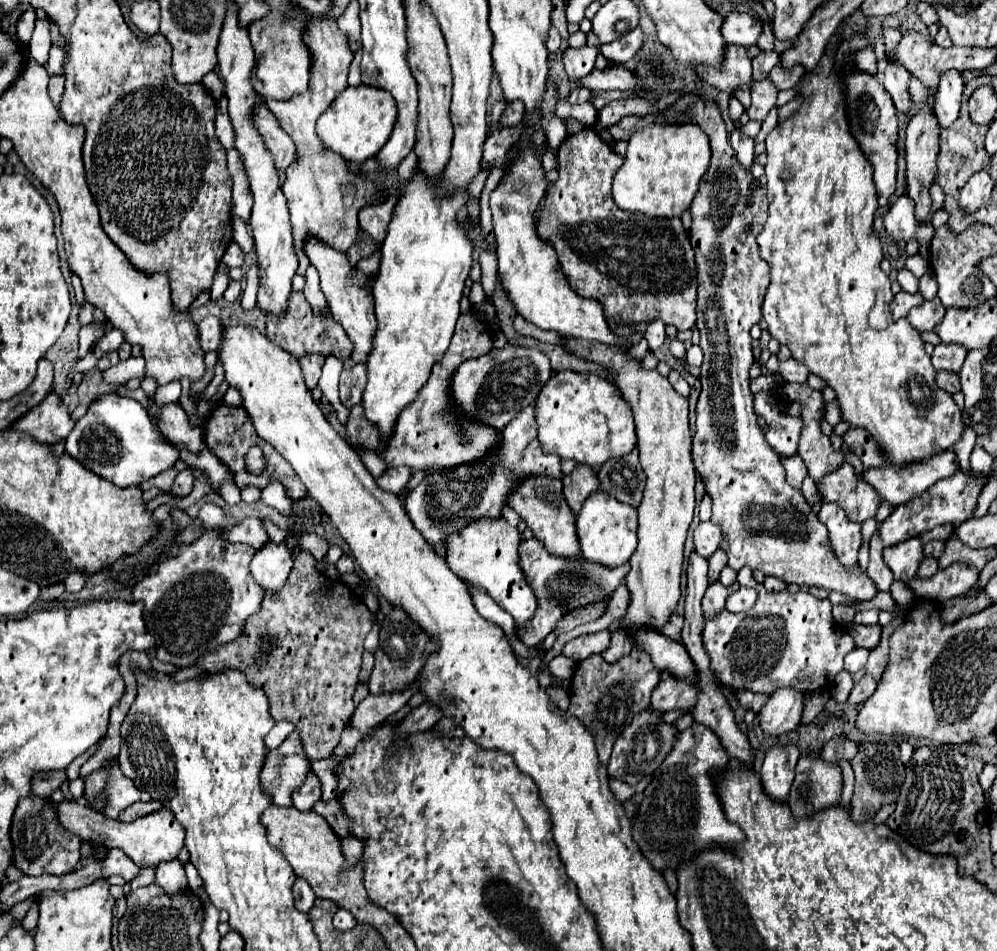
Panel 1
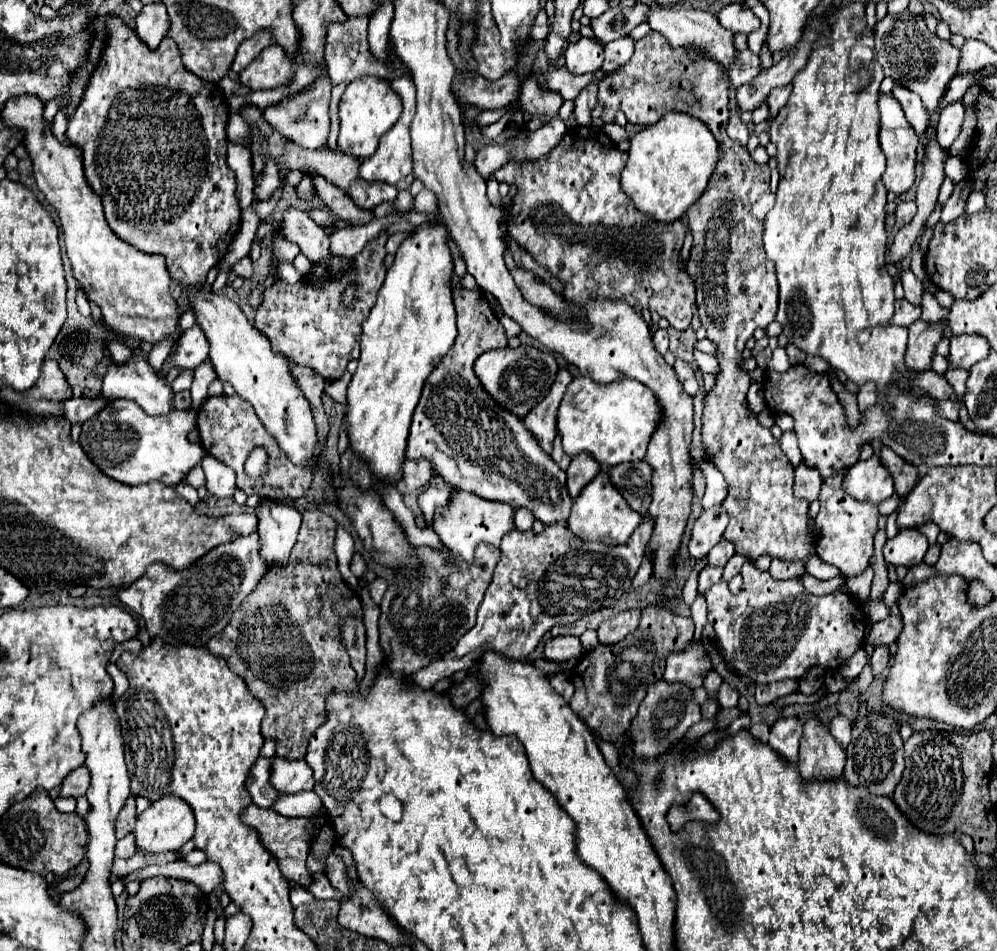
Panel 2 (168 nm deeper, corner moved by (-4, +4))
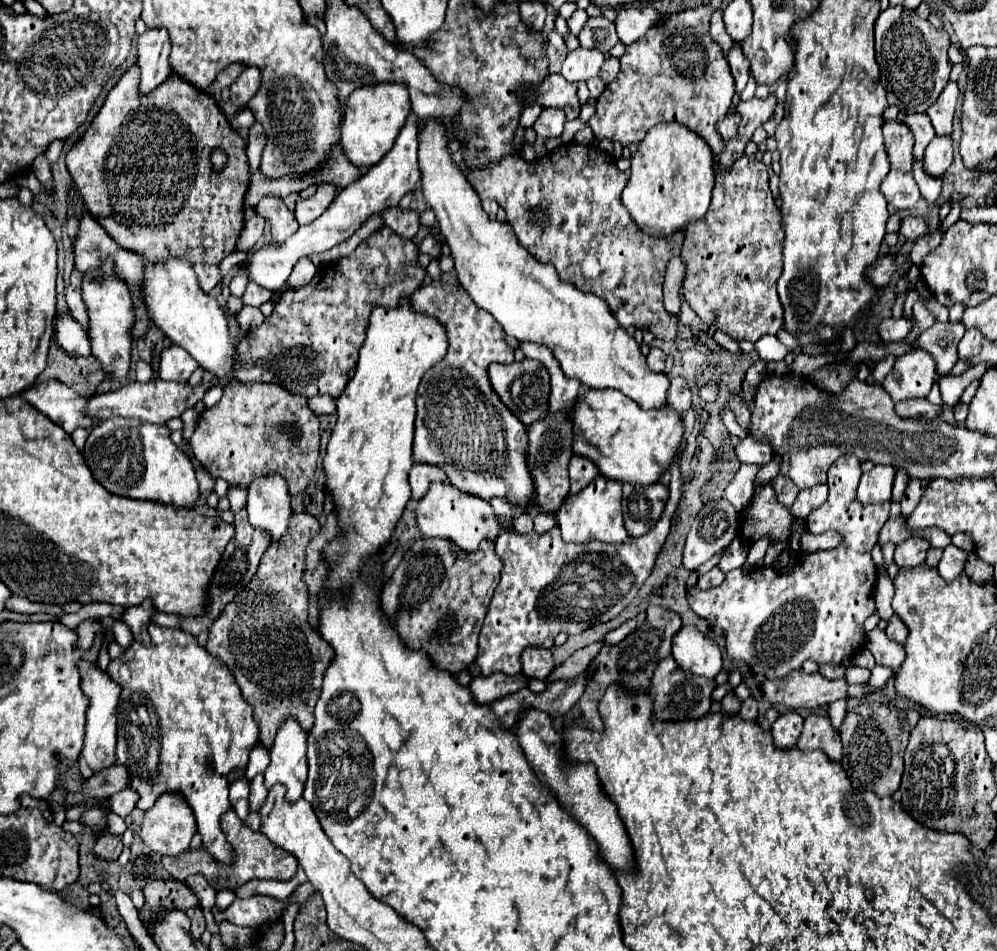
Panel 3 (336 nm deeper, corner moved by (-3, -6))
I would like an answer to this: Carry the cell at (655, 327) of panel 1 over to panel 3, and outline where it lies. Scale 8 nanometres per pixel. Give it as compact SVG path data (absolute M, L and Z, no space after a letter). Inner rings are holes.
M651 348L647 356L647 364L653 372L665 372L665 352L659 348Z

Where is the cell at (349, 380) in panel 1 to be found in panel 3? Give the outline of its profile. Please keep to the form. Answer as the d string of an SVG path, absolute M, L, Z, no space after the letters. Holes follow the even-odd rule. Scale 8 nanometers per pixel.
M315 396L309 400L309 408L321 416L321 414L335 414L335 402L331 396Z

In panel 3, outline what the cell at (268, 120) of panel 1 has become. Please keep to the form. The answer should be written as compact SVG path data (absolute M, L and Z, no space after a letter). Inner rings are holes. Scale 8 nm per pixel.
M387 208L383 212L383 218L385 218L385 224L403 238L415 238L421 226L419 212L411 208L405 212L401 208Z

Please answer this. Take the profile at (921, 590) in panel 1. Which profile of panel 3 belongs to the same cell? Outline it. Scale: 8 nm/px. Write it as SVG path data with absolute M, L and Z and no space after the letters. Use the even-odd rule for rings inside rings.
M949 544L943 552L943 558L939 562L939 574L951 582L955 580L961 572L963 572L963 566L965 566L965 558L967 558L967 552L955 548L953 544Z

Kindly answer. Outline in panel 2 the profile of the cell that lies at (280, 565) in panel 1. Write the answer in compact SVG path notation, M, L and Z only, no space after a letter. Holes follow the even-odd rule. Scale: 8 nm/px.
M262 500L258 512L258 536L260 536L260 558L270 568L288 564L288 556L296 544L302 514L296 508Z

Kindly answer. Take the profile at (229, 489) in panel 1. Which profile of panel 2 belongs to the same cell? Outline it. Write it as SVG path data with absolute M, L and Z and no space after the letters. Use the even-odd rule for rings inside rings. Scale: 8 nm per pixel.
M206 454L202 460L202 468L206 474L206 488L210 496L218 498L232 498L236 492L236 472L216 460L214 456Z

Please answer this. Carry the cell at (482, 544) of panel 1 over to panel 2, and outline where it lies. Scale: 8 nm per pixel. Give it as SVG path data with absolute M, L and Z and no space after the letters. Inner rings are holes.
M456 492L452 502L446 508L440 508L434 516L434 532L440 536L444 546L458 554L464 562L472 564L474 550L480 542L490 544L492 548L500 546L504 534L508 534L514 526L514 508L504 502L490 502L472 492Z

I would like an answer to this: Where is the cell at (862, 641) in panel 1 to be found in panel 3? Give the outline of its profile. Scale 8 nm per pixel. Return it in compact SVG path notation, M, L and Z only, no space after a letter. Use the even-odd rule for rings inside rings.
M893 614L893 618L889 620L889 626L885 628L885 632L887 632L887 636L889 636L891 640L895 640L895 642L899 642L899 644L903 644L905 638L907 638L907 634L909 634L907 626L903 624L903 620L901 620L897 614Z

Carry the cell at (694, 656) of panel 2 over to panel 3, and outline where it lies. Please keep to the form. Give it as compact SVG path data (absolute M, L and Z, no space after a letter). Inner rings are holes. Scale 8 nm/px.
M683 626L683 630L675 634L673 658L683 670L705 678L715 678L723 666L717 642L701 634L697 626Z

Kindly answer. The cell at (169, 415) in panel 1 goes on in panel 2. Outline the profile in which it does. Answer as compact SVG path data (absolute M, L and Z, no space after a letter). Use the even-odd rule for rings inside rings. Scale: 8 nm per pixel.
M130 358L124 366L112 366L102 382L100 396L136 400L148 414L172 412L172 388L164 384L144 358Z

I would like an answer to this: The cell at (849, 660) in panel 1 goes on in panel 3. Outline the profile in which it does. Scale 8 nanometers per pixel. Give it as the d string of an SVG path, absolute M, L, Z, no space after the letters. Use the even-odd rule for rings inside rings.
M851 666L851 668L847 668L847 674L845 674L845 678L847 678L847 682L849 684L865 684L867 680L869 680L869 670L867 668L859 668L859 666Z

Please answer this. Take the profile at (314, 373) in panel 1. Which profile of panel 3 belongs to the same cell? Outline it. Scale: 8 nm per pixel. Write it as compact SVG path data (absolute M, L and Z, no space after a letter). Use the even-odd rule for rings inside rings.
M231 382L223 388L223 398L213 406L201 412L195 434L191 438L191 448L195 458L203 464L203 468L213 478L223 478L231 486L249 486L255 478L265 474L279 474L287 480L291 496L305 490L305 486L313 480L315 464L319 460L319 420L309 410L307 398L289 394L277 384L239 384ZM286 425L293 425L298 439L295 444L291 442L289 432L286 433Z

